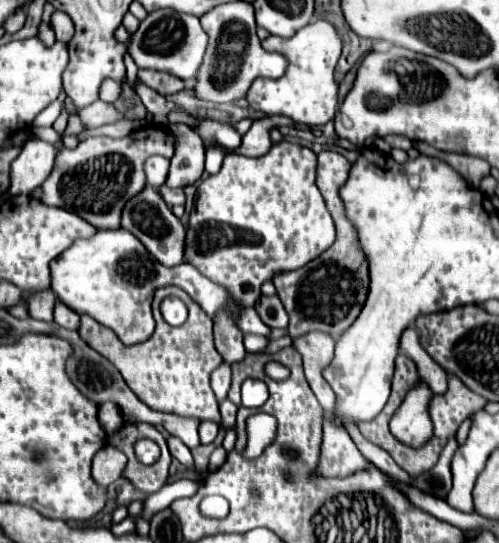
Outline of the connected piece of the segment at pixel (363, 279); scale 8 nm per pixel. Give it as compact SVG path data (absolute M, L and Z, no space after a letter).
M336 151L318 153L318 189L334 219L336 241L322 255L306 263L306 267L278 273L272 279L276 285L276 293L282 299L282 305L286 301L286 313L290 317L288 333L292 339L308 331L326 331L332 337L340 337L354 323L366 303L366 295L370 289L368 259L358 243L358 231L350 223L350 219L346 219L344 203L338 197L338 189L342 187L342 183L346 183L350 167L352 163Z

